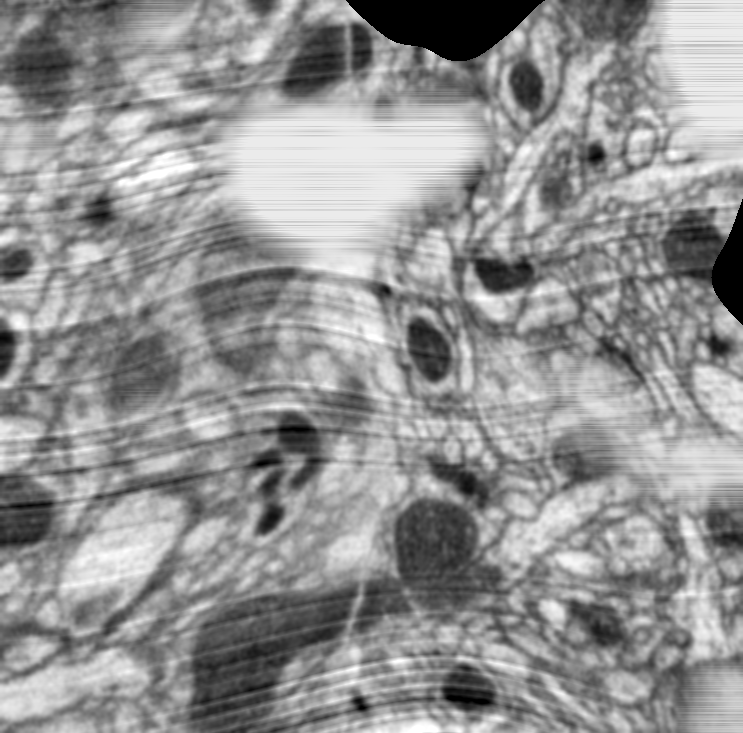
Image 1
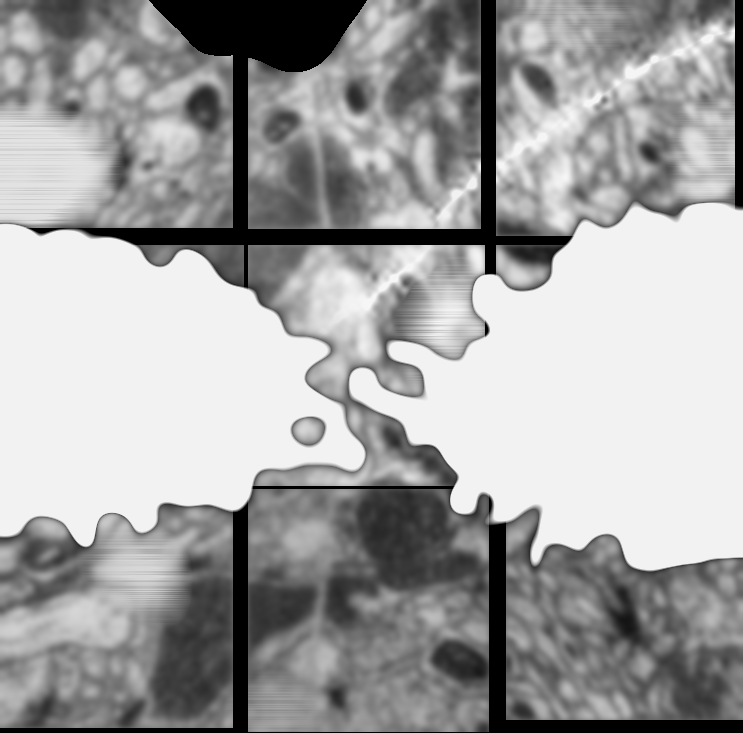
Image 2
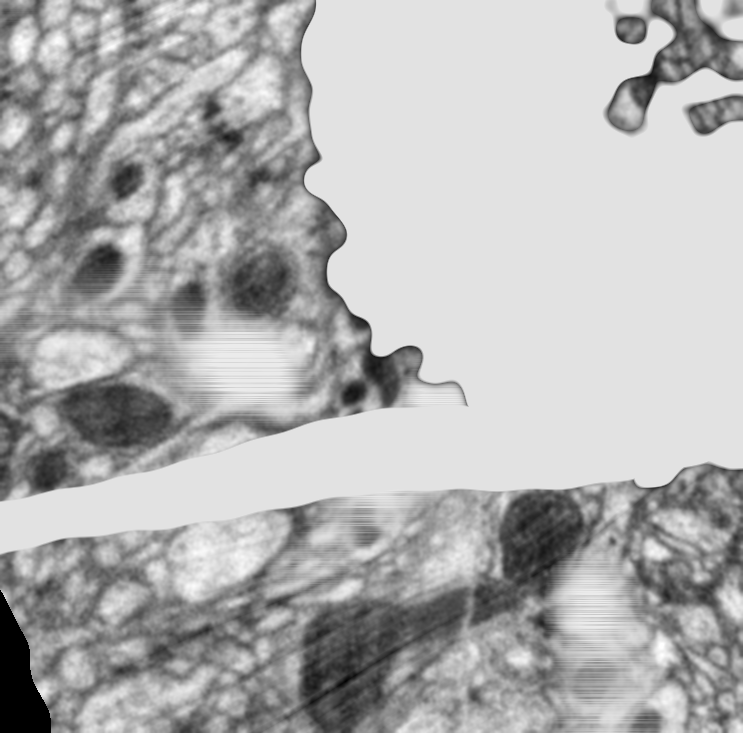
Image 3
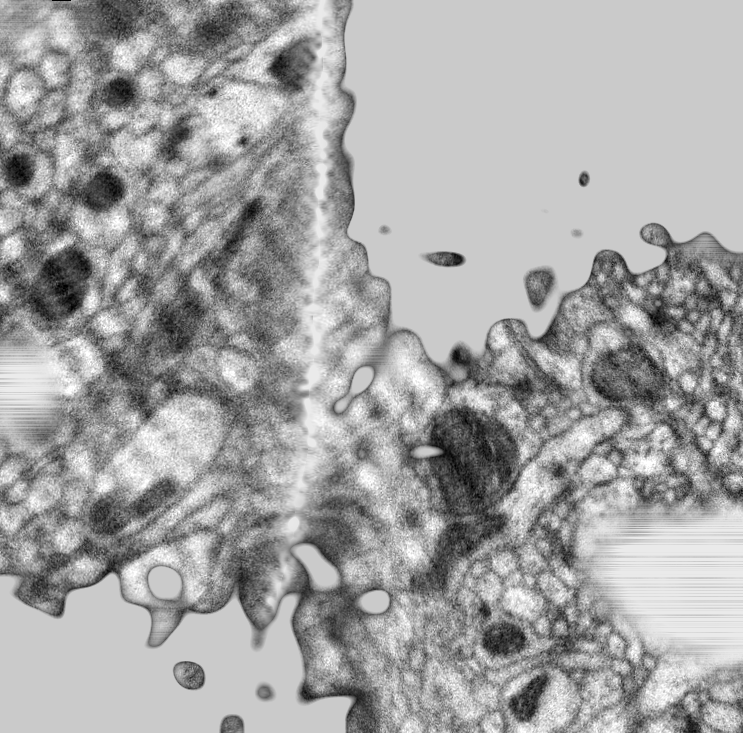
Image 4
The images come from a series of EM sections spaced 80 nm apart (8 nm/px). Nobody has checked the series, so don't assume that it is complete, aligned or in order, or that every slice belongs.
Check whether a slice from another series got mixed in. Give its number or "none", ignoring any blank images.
none

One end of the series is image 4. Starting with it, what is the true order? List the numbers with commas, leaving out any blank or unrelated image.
4, 2, 1, 3

